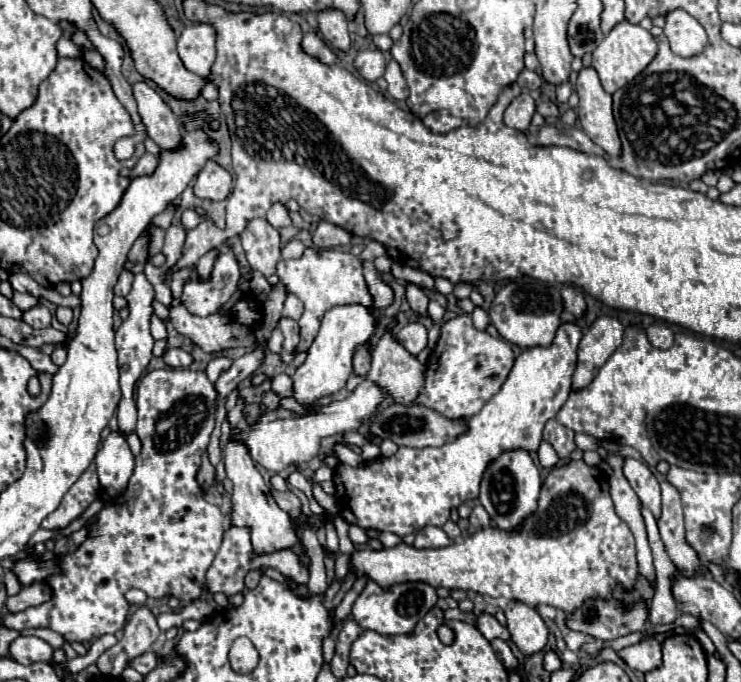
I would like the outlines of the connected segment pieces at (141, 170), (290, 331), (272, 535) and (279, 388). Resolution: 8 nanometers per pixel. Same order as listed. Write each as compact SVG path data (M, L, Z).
M145 153L141 159L139 159L139 163L135 165L135 177L141 177L141 175L153 175L153 171L157 169L157 163L159 163L159 159L157 159L157 155L151 155L151 153Z
M281 317L279 321L279 329L283 331L285 335L285 343L283 343L283 351L281 351L281 357L285 363L291 363L293 361L293 351L299 343L299 325L295 319L289 319L289 317Z
M231 439L225 445L223 459L225 459L225 473L235 485L235 489L233 489L233 515L231 515L233 525L249 525L251 541L253 541L253 547L257 549L257 553L271 553L277 549L297 549L297 553L303 555L303 545L293 529L289 515L283 509L279 509L279 505L269 497L269 487L263 481L261 473L257 471L247 445L239 439Z
M285 373L275 375L275 377L271 379L271 389L273 389L275 393L279 393L279 395L287 395L287 389L289 389L289 377L287 377Z

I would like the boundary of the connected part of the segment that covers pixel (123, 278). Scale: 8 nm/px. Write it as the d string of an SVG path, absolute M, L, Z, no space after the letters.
M123 271L123 273L119 275L117 285L115 285L115 295L127 297L127 293L129 293L131 285L133 285L133 275L131 275L131 273L127 273L127 271Z

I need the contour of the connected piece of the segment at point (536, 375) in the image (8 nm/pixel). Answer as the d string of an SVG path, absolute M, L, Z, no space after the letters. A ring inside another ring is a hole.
M563 323L557 329L553 345L525 349L515 359L501 389L477 415L469 417L469 429L459 435L457 441L425 449L399 447L393 457L379 457L355 469L343 463L337 465L333 483L345 521L363 529L391 531L401 537L427 525L443 527L451 507L477 499L481 473L485 473L485 465L489 465L493 457L499 457L505 449L537 451L545 423L557 415L571 393L571 375L577 363L579 341L579 325Z

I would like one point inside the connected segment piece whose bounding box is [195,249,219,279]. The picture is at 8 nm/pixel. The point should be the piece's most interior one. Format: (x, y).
(203, 268)

